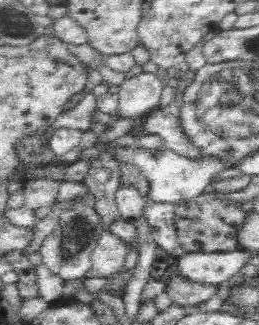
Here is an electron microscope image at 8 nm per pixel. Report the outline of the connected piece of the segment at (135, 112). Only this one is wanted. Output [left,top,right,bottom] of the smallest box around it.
[118,72,164,118]

